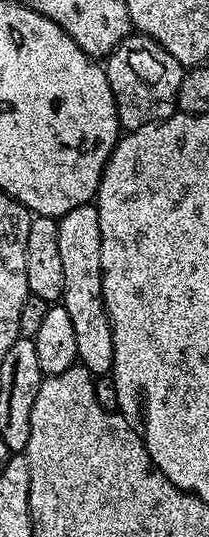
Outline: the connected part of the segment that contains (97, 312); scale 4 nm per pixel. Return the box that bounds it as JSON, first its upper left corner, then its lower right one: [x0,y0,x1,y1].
[57,203,114,375]

